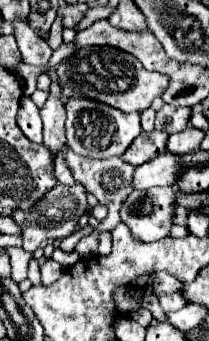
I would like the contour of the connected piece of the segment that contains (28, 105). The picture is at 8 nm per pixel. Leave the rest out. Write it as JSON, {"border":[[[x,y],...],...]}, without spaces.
{"border":[[[30,96],[22,98],[16,122],[18,122],[20,130],[24,132],[24,136],[30,138],[30,142],[36,142],[36,144],[42,142],[42,120],[38,114],[38,106],[32,102]]]}

